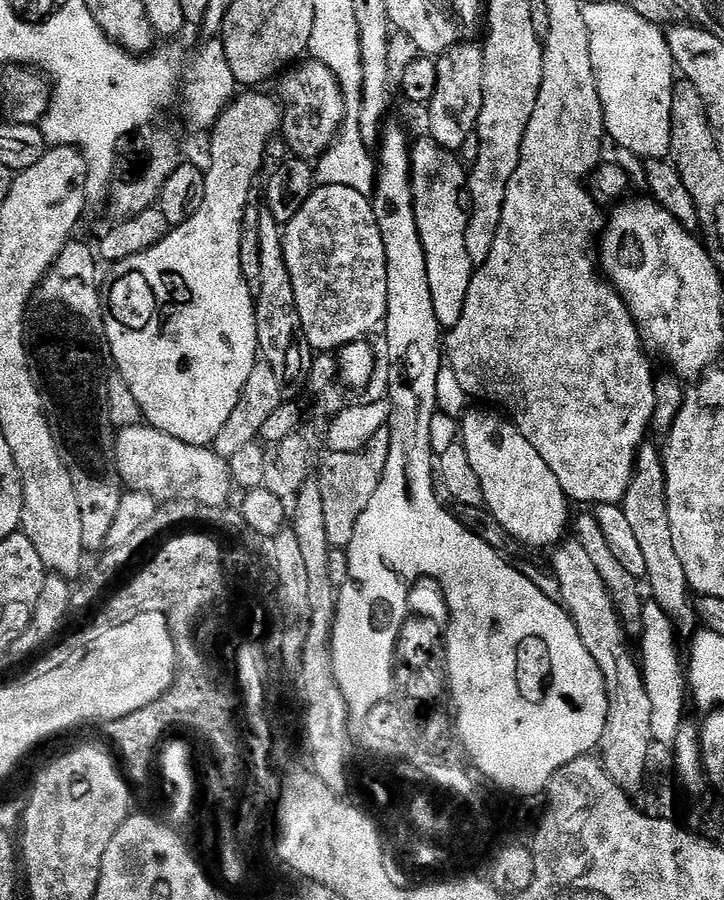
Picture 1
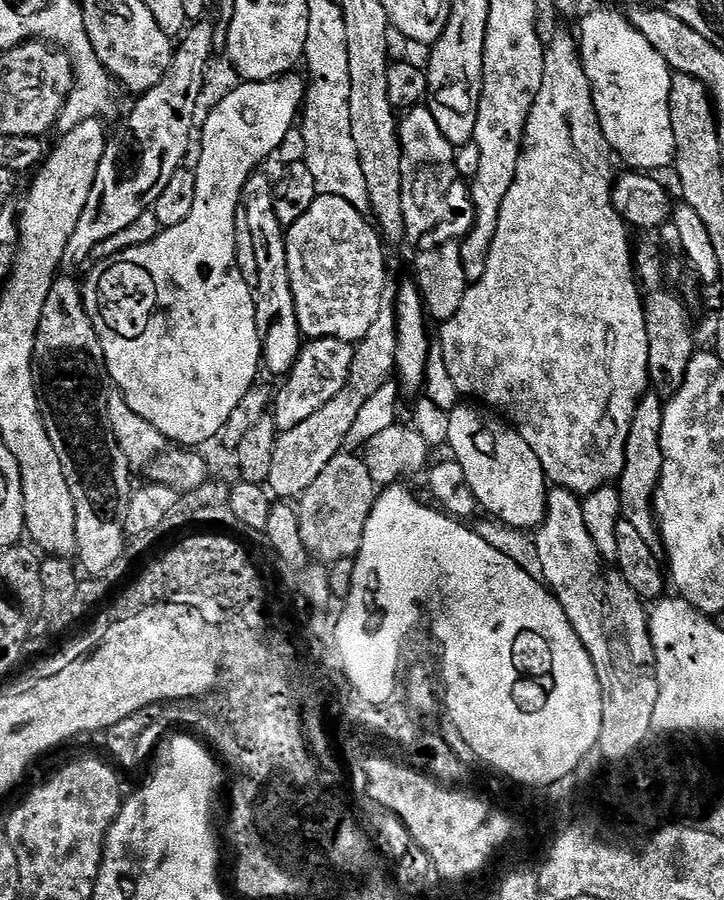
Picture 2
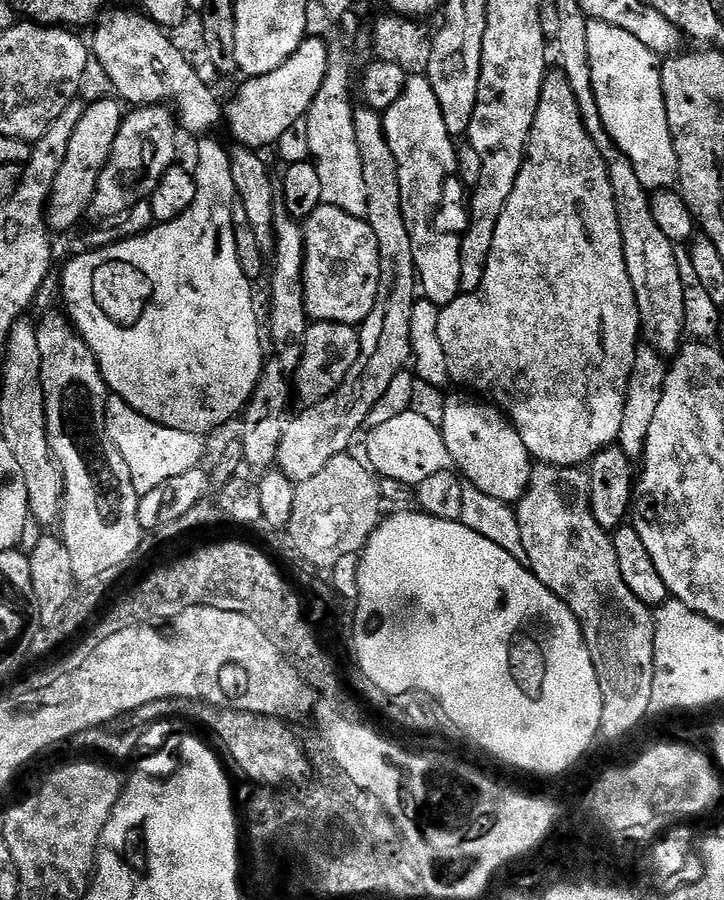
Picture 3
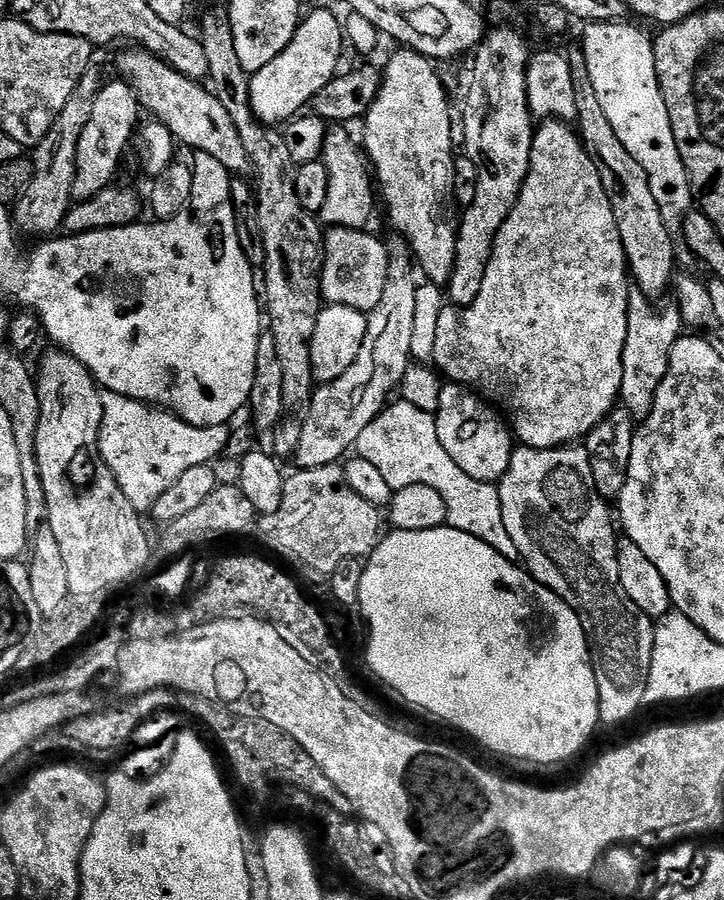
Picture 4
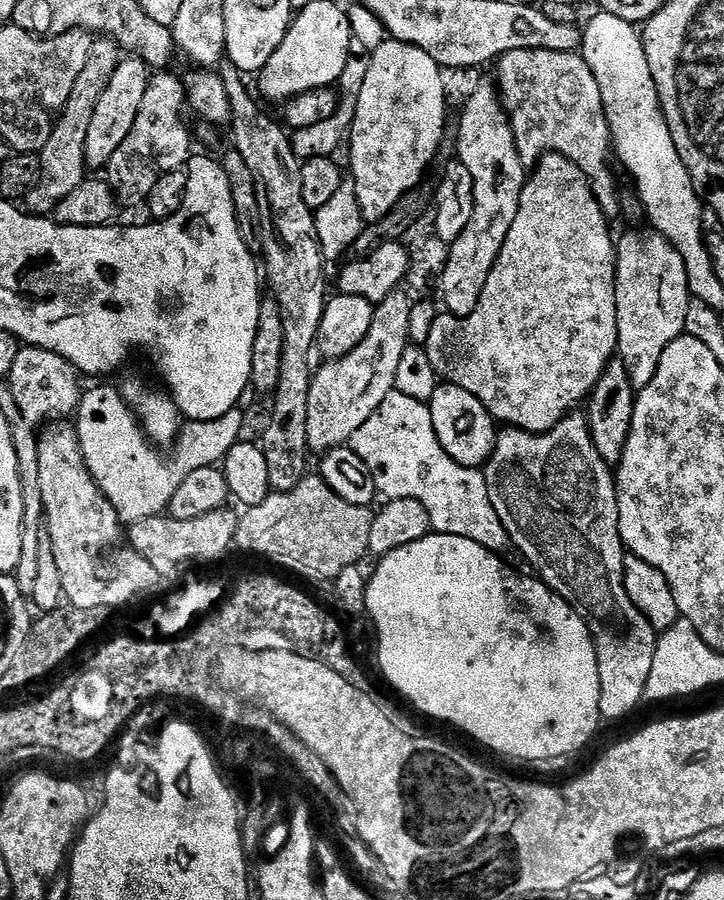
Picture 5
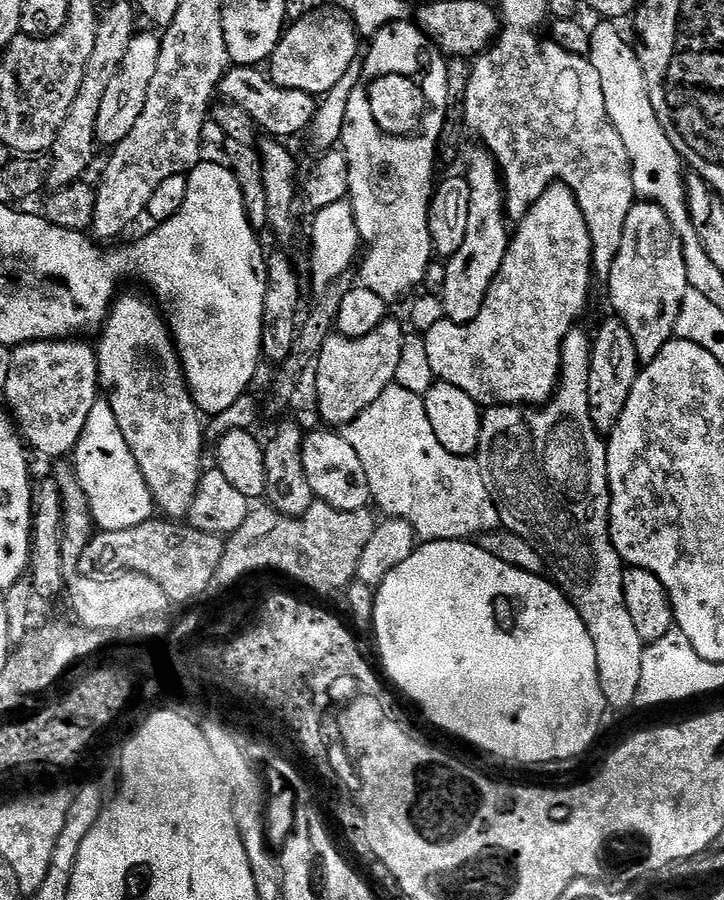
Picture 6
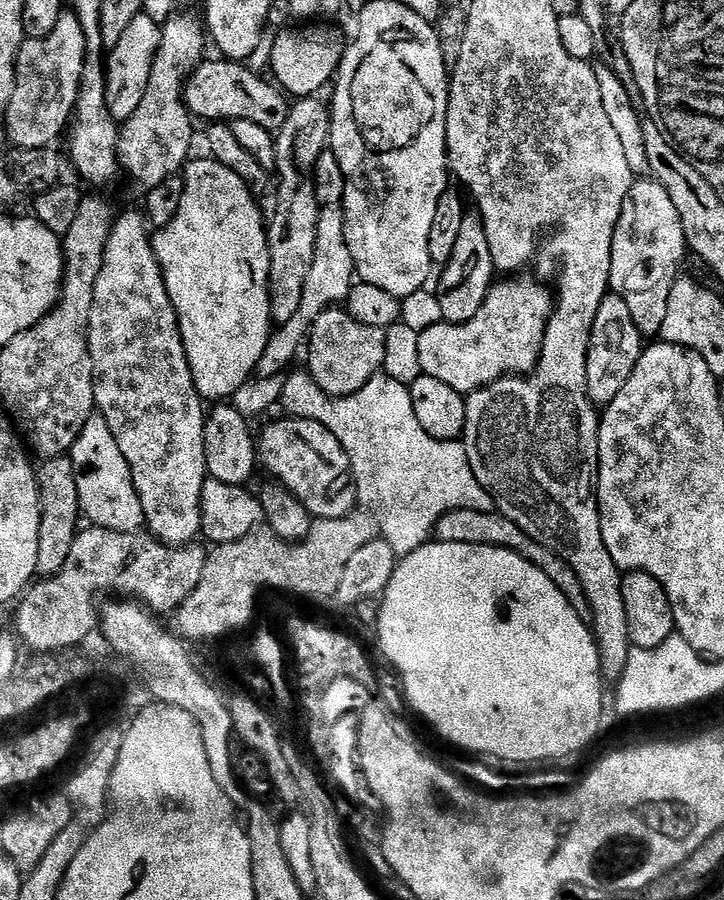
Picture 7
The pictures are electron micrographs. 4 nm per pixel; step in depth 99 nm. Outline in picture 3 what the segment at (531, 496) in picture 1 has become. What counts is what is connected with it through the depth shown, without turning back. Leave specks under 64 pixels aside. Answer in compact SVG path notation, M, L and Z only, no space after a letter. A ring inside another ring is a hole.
M448 398L446 414L438 427L444 433L451 463L467 483L504 504L515 505L523 498L532 477L534 461L505 413L488 402L475 404L472 400Z

